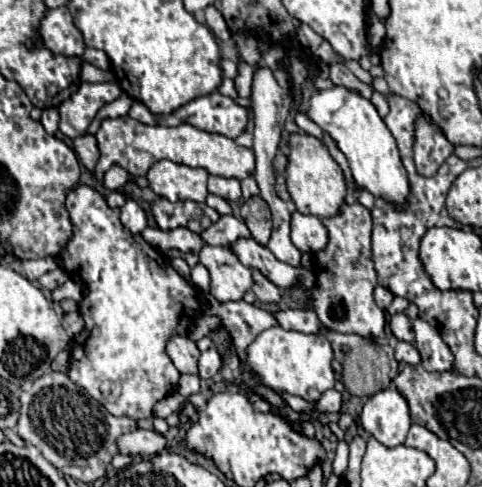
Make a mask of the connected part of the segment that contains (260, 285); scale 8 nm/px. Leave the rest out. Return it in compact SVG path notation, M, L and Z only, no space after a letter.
M253 270L253 280L255 280L253 292L255 292L259 302L263 302L263 304L275 304L275 302L281 300L281 290L275 284L271 284L259 270Z

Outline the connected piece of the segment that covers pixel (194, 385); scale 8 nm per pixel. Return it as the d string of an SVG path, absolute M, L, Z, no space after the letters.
M183 374L181 380L179 380L177 392L179 392L181 396L189 398L191 394L197 394L197 392L199 392L199 382L201 382L201 378L199 378L197 374Z

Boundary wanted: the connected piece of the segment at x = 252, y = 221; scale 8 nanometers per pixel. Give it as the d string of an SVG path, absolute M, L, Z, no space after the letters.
M251 196L241 206L241 218L245 220L253 238L265 246L271 236L271 212L267 202L261 196Z

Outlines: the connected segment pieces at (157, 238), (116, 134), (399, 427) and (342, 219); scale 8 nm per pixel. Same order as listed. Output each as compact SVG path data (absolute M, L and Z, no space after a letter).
M147 227L141 235L154 248L159 248L161 252L167 253L171 248L181 250L181 252L195 252L203 248L203 240L199 234L191 232L189 228L175 228L175 230L162 231L158 227Z
M129 116L119 118L107 118L103 120L99 132L99 150L101 158L95 166L97 180L103 180L103 174L113 166L123 166L131 176L145 176L149 168L159 160L171 160L193 168L205 168L209 174L219 174L225 178L237 178L243 180L255 170L255 154L251 148L239 146L235 140L225 138L221 134L211 134L205 130L199 130L191 124L179 124L179 126L147 126L141 124Z
M385 388L373 394L361 410L363 428L385 446L399 446L411 426L407 400L395 388Z
M345 204L339 216L323 218L323 226L329 232L325 250L311 256L311 266L317 276L313 294L313 308L327 330L341 334L361 334L377 338L385 328L385 312L373 300L373 288L377 286L377 272L371 256L371 212L361 204Z

